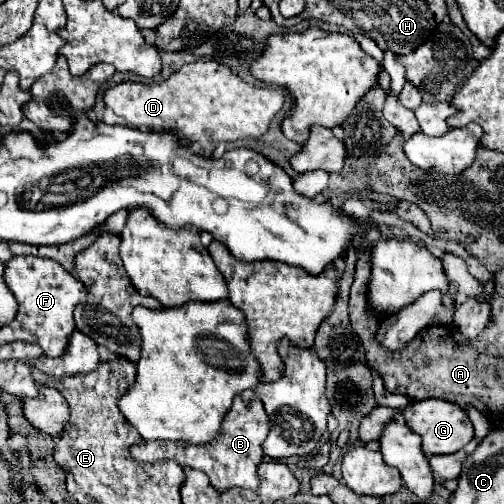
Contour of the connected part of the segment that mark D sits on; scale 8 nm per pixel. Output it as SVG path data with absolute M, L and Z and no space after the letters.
M214 60L184 64L162 82L120 82L104 92L104 104L138 130L174 130L184 140L208 144L208 140L260 138L274 114L284 104L280 88L260 88L240 80L228 66Z

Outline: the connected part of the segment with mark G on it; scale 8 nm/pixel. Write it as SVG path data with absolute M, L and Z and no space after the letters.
M426 398L426 400L420 400L420 402L412 402L404 410L404 418L406 418L408 428L422 438L422 452L426 456L458 452L474 436L474 428L468 420L468 414L460 406L456 406L454 402L448 402L448 400Z

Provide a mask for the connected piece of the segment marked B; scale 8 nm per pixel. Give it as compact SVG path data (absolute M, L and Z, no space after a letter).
M236 396L232 408L228 410L228 416L224 416L224 420L222 420L220 434L214 440L210 440L208 444L192 446L192 444L184 444L184 442L178 444L178 442L164 442L164 440L160 440L160 442L142 440L130 448L130 456L140 464L154 462L158 458L172 458L180 466L190 466L194 470L202 470L210 478L210 484L214 484L214 488L218 488L218 490L228 490L234 486L256 490L256 486L258 486L256 468L264 456L262 442L268 436L268 428L270 428L270 422L264 412L264 406L260 404L260 398L254 396L246 404L242 400L242 396Z

